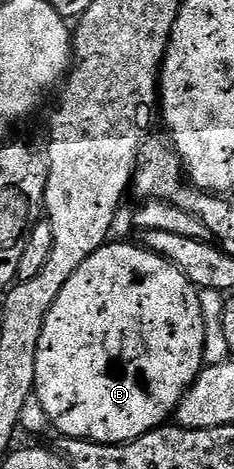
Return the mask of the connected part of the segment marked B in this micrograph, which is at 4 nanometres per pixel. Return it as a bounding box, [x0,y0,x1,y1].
[33,242,205,444]

